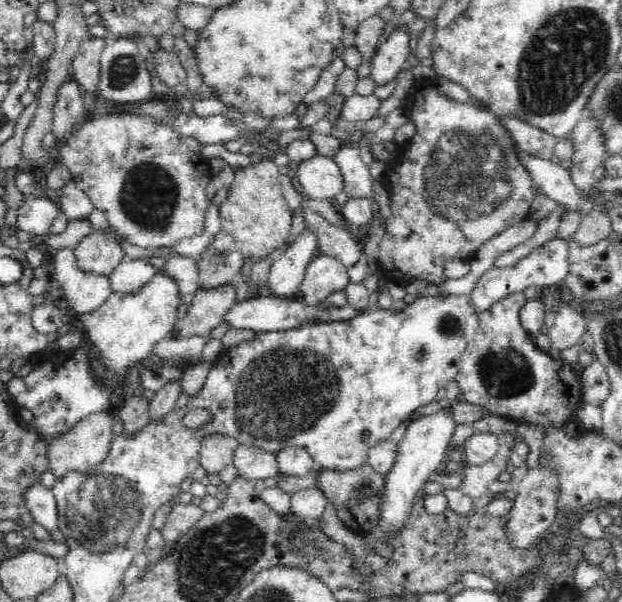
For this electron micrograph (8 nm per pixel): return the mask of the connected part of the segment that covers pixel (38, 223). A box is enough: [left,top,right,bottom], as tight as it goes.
[16,196,60,237]

